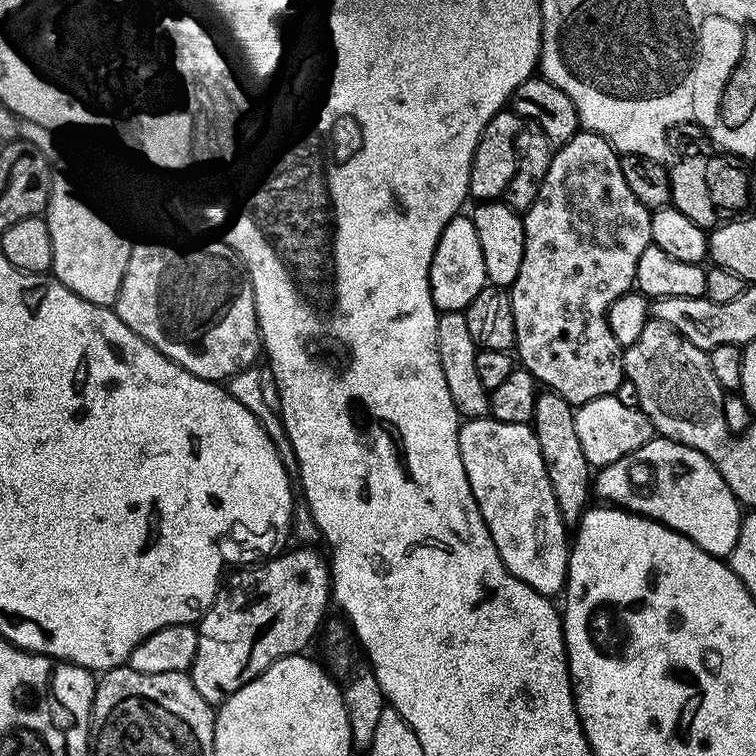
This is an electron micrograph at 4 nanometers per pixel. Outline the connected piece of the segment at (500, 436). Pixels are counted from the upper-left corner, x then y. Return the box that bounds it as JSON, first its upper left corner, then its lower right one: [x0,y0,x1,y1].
[458,415,570,598]

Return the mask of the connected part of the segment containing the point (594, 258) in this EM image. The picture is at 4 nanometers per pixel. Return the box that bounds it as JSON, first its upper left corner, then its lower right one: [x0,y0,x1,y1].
[510,130,652,406]

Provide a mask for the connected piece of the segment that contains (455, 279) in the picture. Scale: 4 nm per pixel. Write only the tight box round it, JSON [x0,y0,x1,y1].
[430,214,487,312]

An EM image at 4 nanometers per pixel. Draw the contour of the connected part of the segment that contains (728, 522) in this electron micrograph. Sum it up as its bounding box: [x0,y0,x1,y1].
[594,438,742,557]

